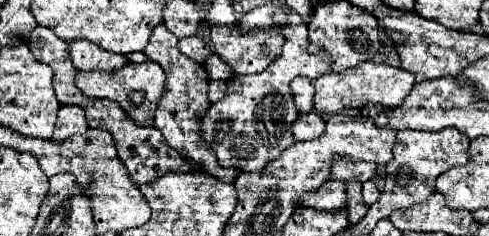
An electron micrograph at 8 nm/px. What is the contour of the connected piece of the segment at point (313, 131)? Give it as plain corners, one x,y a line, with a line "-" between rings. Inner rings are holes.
318,112
300,114
300,118
292,126
292,136
296,140
312,140
318,138
324,130
324,118

